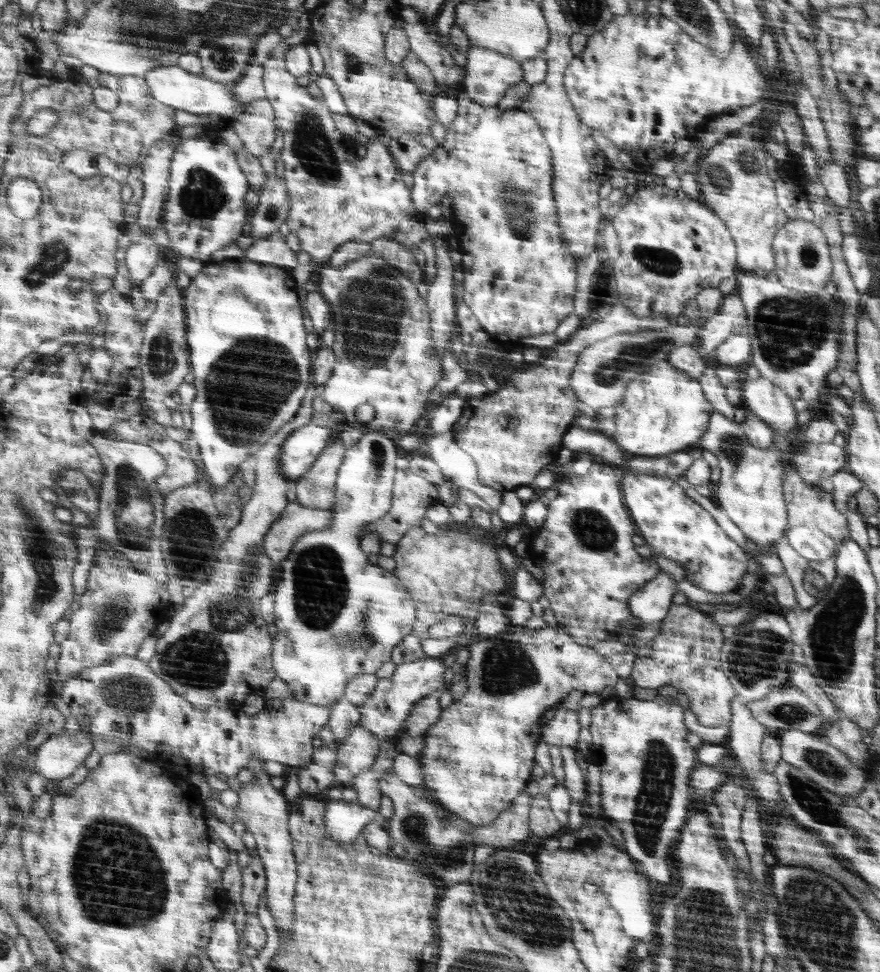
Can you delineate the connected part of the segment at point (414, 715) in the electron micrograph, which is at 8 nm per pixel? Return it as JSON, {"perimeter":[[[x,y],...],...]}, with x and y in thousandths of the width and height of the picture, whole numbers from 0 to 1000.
{"perimeter":[[[502,710],[491,711],[482,718],[473,721],[466,736],[459,742],[456,758],[481,757],[489,746],[498,743],[502,726],[500,726],[500,716]]]}

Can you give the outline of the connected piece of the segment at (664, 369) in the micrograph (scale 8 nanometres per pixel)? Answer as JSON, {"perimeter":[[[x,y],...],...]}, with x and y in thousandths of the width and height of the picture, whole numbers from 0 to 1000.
{"perimeter":[[[759,371],[741,373],[734,383],[716,392],[707,413],[700,415],[697,430],[700,437],[693,451],[698,451],[711,468],[725,467],[741,472],[769,466],[792,457],[800,449],[810,423],[793,391]]]}

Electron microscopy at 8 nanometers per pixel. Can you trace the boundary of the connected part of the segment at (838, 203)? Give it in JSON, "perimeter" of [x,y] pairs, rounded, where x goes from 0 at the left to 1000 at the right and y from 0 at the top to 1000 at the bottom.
{"perimeter":[[[941,166],[930,175],[930,186],[939,194],[939,202],[950,213],[969,212],[969,192],[964,187],[961,177],[947,166]]]}

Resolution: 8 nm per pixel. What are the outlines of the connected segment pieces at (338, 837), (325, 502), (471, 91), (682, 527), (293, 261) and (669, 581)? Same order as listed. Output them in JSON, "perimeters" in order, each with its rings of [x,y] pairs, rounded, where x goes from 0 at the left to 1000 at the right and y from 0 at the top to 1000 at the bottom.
{"perimeters":[[[[390,823],[375,824],[369,836],[368,853],[377,865],[400,867],[423,844],[427,844],[438,851],[441,847],[434,837],[422,834],[420,831],[416,831],[407,825],[400,827],[400,825]]],[[[384,444],[384,451],[380,451],[380,455],[370,459],[369,463],[356,475],[355,481],[348,486],[343,491],[336,494],[336,516],[341,516],[343,521],[370,525],[375,524],[383,514],[383,490],[386,486],[388,478],[391,477],[392,471],[392,456],[386,453],[388,444]]],[[[536,46],[530,58],[532,62],[527,70],[531,73],[531,78],[526,86],[526,94],[532,102],[536,102],[544,109],[565,110],[568,103],[573,101],[575,93],[594,81],[592,66],[568,53]]],[[[711,486],[707,492],[707,508],[734,561],[743,565],[743,570],[750,569],[773,579],[780,586],[777,597],[813,611],[835,608],[848,587],[848,574],[843,564],[824,549],[805,526],[780,509],[766,493],[740,486]]],[[[317,237],[301,246],[289,249],[278,257],[276,265],[294,271],[325,274],[327,277],[339,272],[336,259],[327,254],[324,243]]],[[[755,586],[748,587],[741,599],[736,599],[730,607],[725,607],[715,617],[716,629],[720,636],[734,642],[745,641],[759,634],[766,611],[772,600]]]]}

